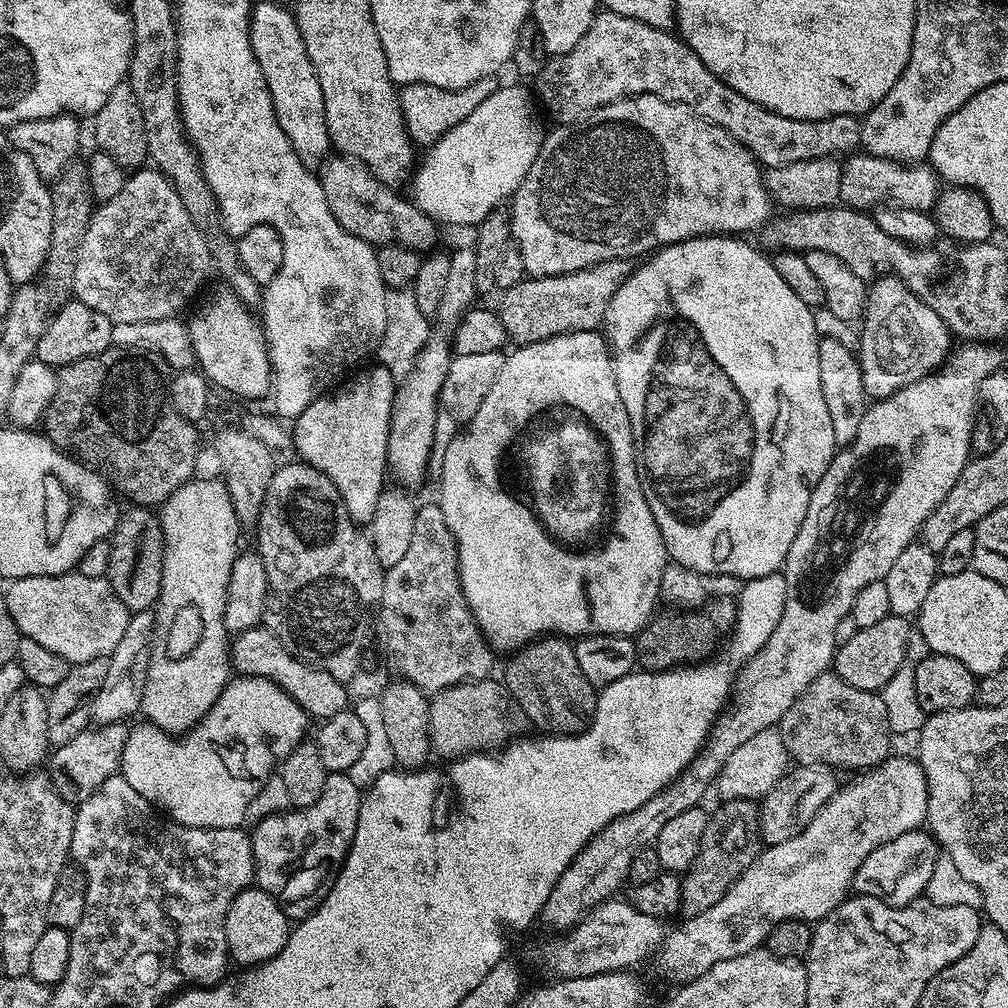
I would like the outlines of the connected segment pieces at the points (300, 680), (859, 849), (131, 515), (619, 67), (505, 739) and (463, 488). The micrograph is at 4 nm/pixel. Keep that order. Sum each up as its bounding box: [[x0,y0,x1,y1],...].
[[230,627,349,718],[658,755,928,986],[107,506,164,613],[534,10,861,168],[428,679,526,758],[438,331,670,654]]

